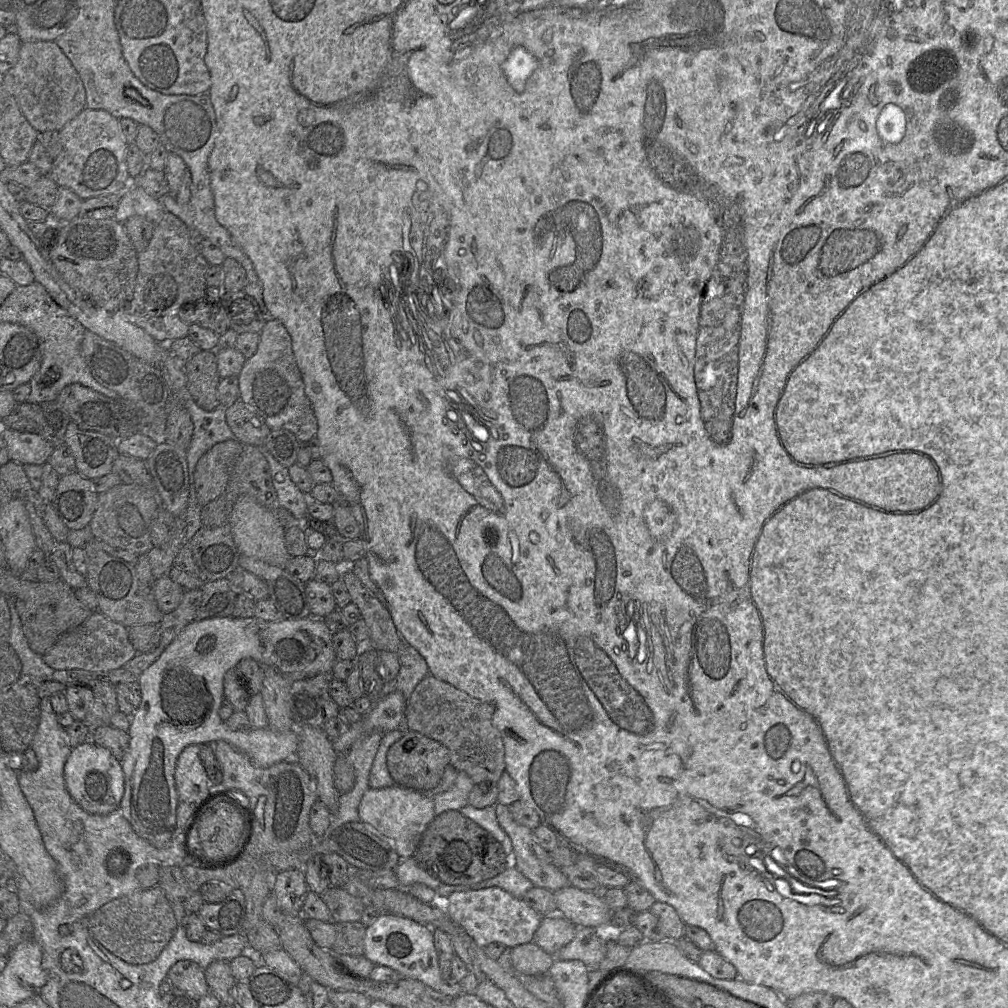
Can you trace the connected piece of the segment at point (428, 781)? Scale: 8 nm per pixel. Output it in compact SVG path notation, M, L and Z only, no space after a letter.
M413 731L394 743L387 753L387 767L396 785L417 791L434 789L449 763L449 750L443 744Z

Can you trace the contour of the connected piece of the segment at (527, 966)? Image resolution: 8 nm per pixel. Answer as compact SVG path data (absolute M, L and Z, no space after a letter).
M533 942L511 949L511 962L518 974L540 975L548 973L554 957Z

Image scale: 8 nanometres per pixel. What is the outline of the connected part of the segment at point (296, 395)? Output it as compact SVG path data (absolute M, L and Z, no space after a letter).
M277 319L267 320L259 336L256 352L246 360L238 375L240 400L258 413L270 429L289 430L300 443L307 443L316 437L318 423L305 393L291 337Z

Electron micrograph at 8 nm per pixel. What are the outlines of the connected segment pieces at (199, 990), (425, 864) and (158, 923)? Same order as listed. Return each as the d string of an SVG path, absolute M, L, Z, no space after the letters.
M194 961L176 962L168 971L168 977L174 987L185 991L196 1001L211 992L204 970Z
M447 810L434 819L424 831L413 855L418 866L445 885L475 885L502 873L511 858L497 839L458 810Z
M160 885L113 899L87 916L92 936L108 951L130 964L154 961L172 939L177 921Z

